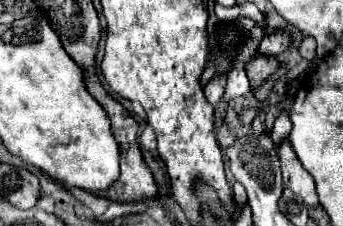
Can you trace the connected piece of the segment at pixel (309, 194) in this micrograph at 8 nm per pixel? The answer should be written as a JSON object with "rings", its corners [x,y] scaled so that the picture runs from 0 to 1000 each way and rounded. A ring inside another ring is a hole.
{"rings":[[[843,619],[819,637],[813,699],[819,699],[819,752],[825,752],[825,814],[843,841],[854,841],[866,867],[878,867],[895,912],[907,920],[930,912],[907,770],[889,743],[872,743],[872,708],[860,708],[860,673],[848,673]]]}

